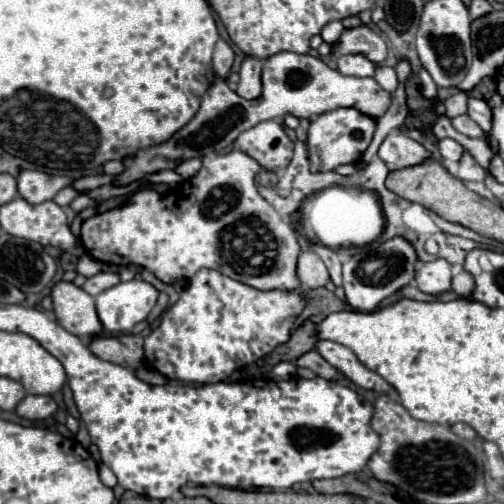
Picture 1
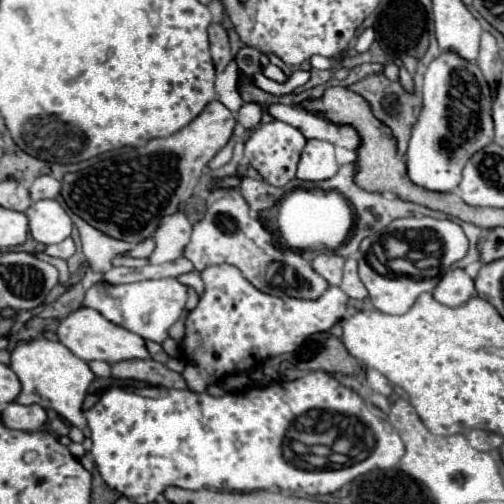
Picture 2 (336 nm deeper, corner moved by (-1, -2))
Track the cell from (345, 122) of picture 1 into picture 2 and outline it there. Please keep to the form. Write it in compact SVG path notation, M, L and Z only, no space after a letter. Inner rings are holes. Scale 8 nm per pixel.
M312 139L306 143L296 177L302 181L324 181L338 173L338 163L334 157L334 145L326 141Z

